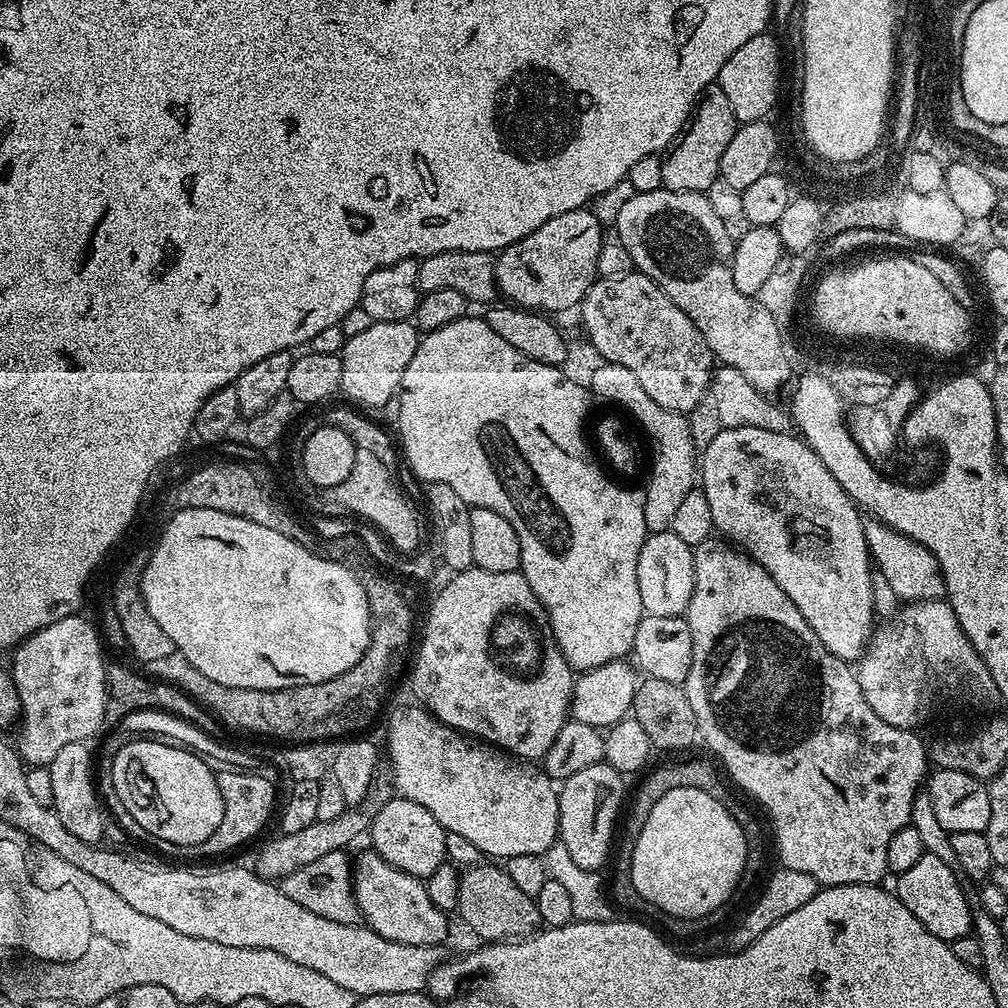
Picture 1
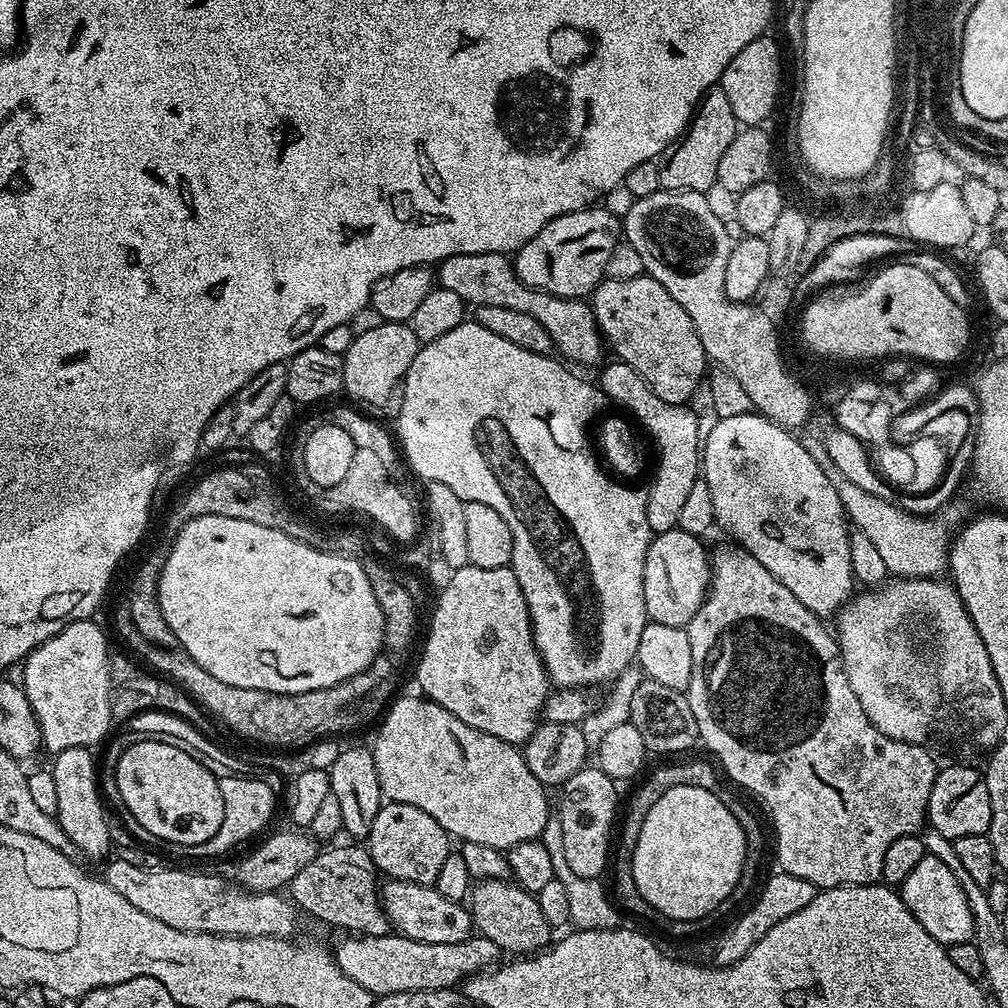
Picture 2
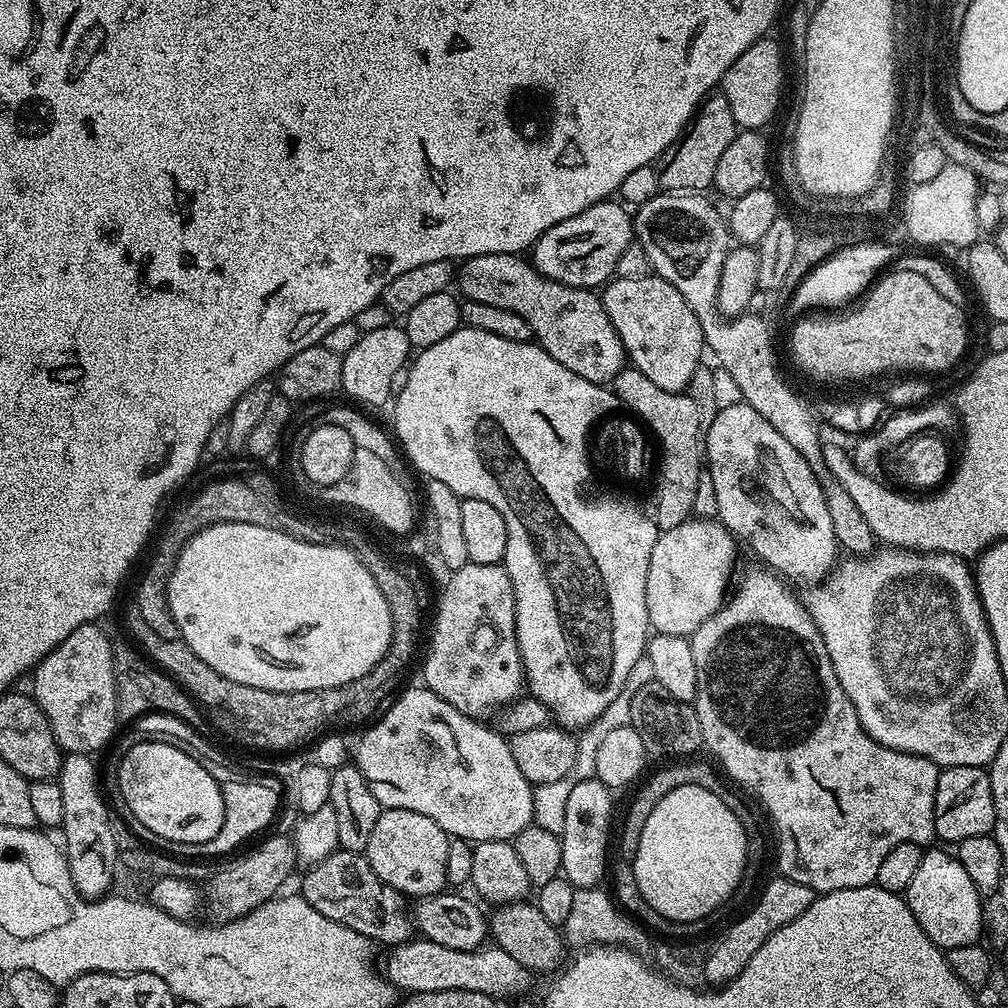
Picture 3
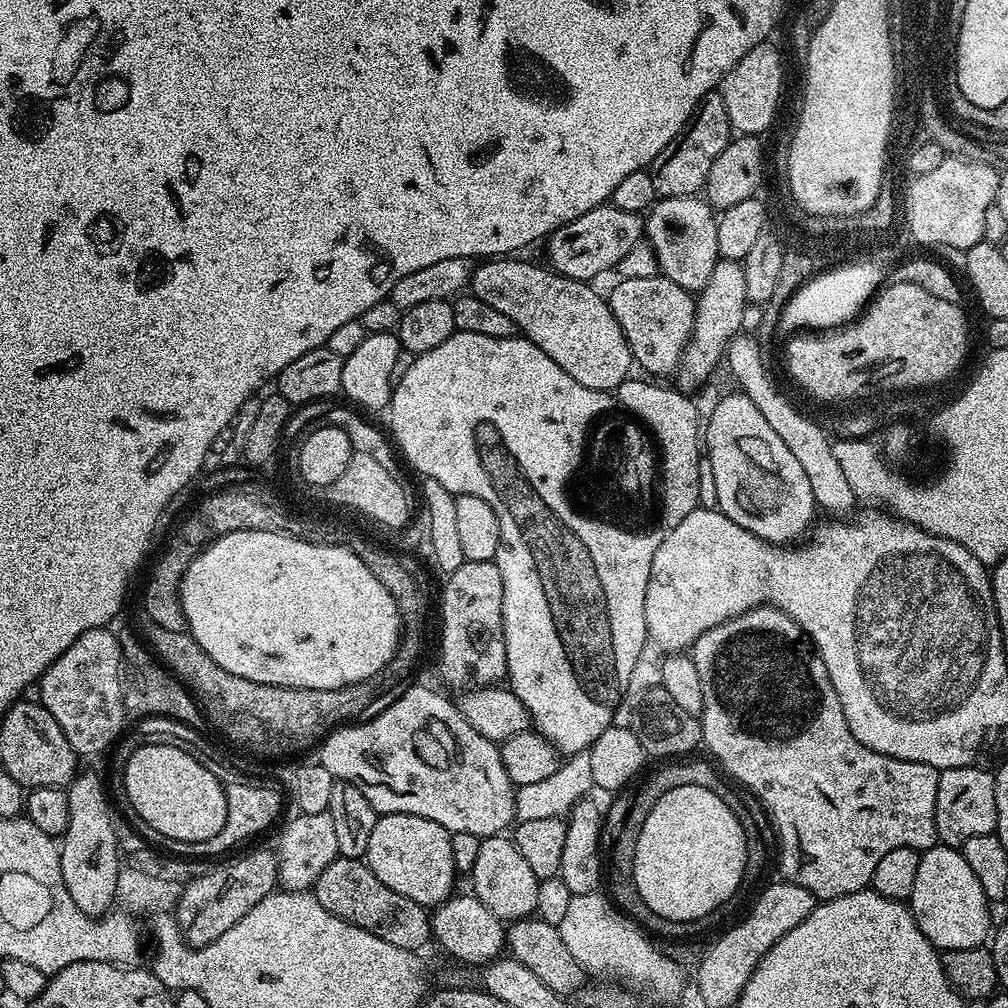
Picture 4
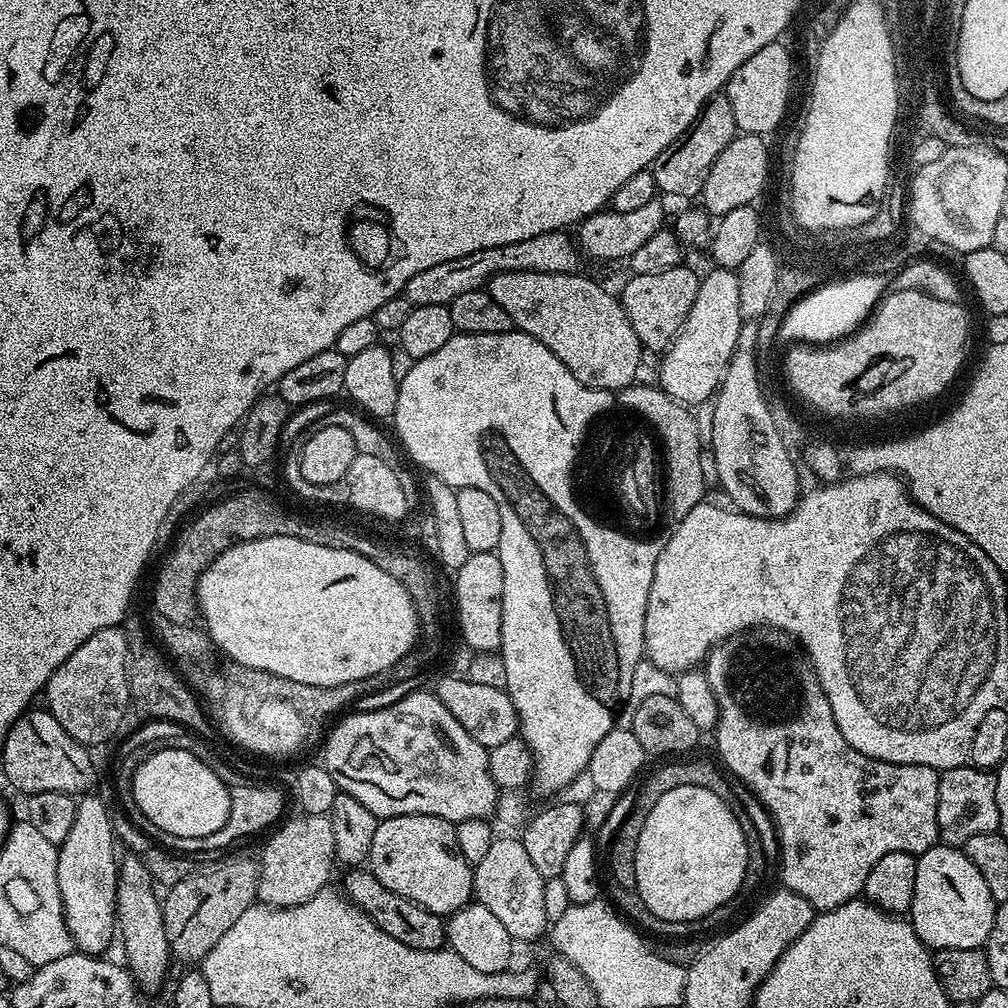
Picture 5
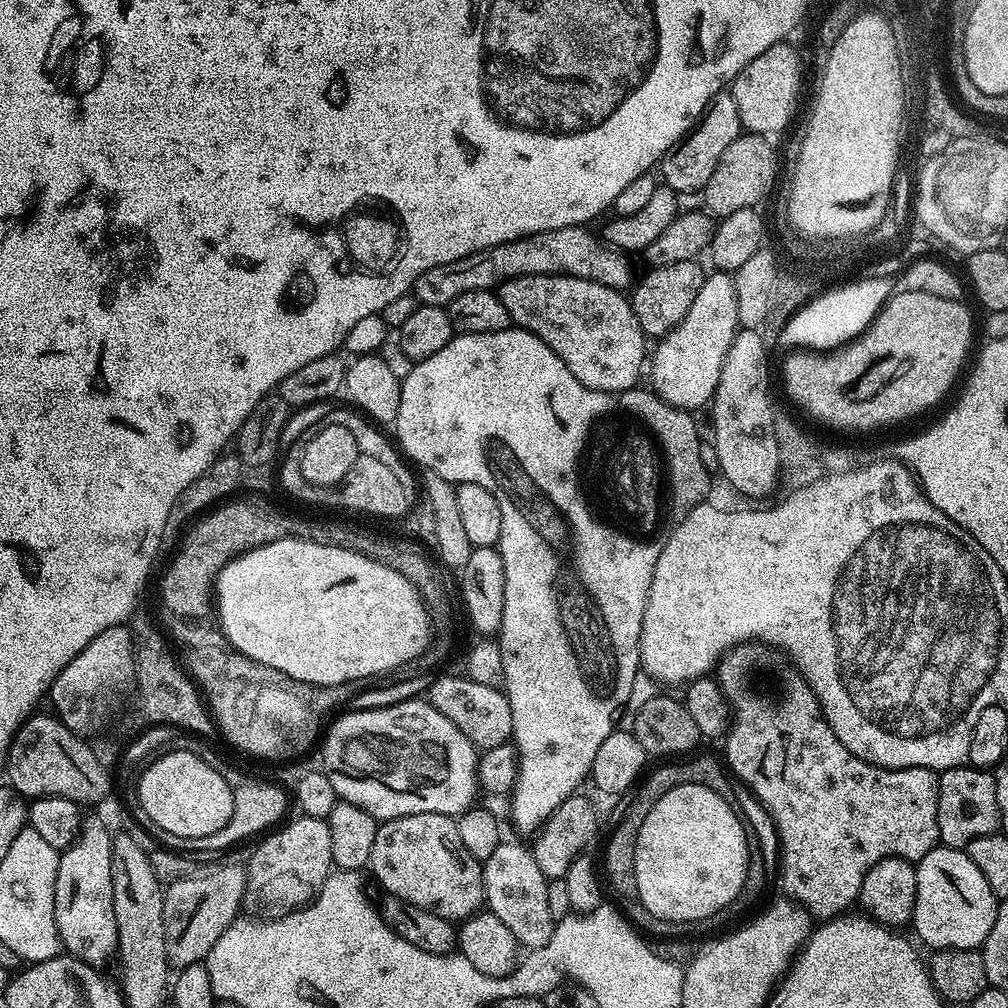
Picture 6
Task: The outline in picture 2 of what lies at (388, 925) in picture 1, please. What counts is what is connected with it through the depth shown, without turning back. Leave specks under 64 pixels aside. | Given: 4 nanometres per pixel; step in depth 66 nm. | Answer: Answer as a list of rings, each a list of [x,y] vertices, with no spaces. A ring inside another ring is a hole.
[[[388,880],[382,888],[382,907],[397,933],[418,942],[462,942],[473,935],[472,913],[461,902],[442,898],[434,886],[405,880]]]

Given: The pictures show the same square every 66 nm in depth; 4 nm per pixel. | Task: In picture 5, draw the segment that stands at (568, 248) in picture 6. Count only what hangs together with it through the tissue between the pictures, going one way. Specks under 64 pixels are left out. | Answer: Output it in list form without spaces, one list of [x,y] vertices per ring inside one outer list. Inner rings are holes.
[[[564,230],[538,234],[534,238],[522,238],[522,242],[510,242],[506,246],[478,250],[474,254],[466,254],[457,260],[442,262],[438,266],[430,266],[430,270],[421,270],[418,274],[414,274],[414,278],[410,278],[410,282],[406,282],[402,295],[414,306],[448,305],[450,302],[454,302],[454,298],[458,298],[458,294],[466,294],[475,288],[483,289],[492,277],[503,272],[571,272],[577,267],[575,265],[577,245],[574,240],[574,245],[572,245],[572,240],[568,235],[569,233]]]

